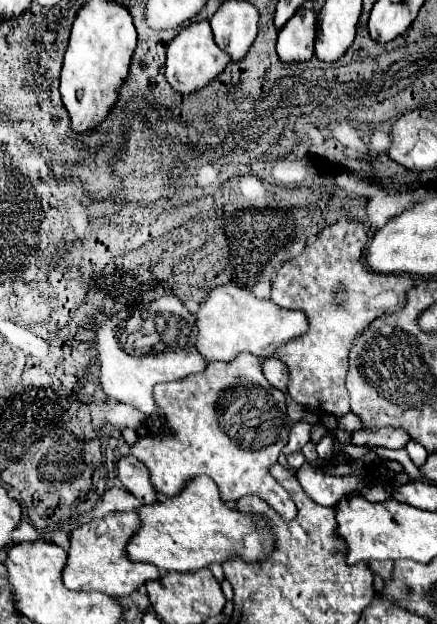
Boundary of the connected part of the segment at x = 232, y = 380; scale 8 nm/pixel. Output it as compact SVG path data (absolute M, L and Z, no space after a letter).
M241 353L229 363L207 363L205 371L197 375L157 385L153 389L153 395L157 403L157 413L151 417L155 417L159 429L155 431L155 435L137 435L135 445L131 445L131 455L148 468L149 479L159 493L173 497L195 475L209 475L217 483L221 499L225 503L233 503L245 495L257 495L259 499L269 503L281 515L281 519L285 519L287 523L293 521L293 515L297 515L295 503L291 501L289 493L269 475L269 467L277 461L281 449L287 443L287 431L291 427L291 421L285 411L285 397L265 379L259 357L251 353Z

